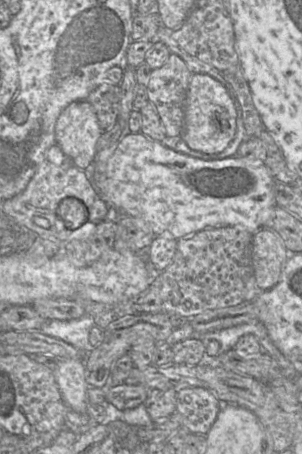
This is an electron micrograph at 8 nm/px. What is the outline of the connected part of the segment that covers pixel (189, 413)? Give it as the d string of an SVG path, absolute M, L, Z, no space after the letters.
M202 387L182 388L177 391L175 412L180 416L182 427L192 434L206 435L221 410L221 402L208 389Z

